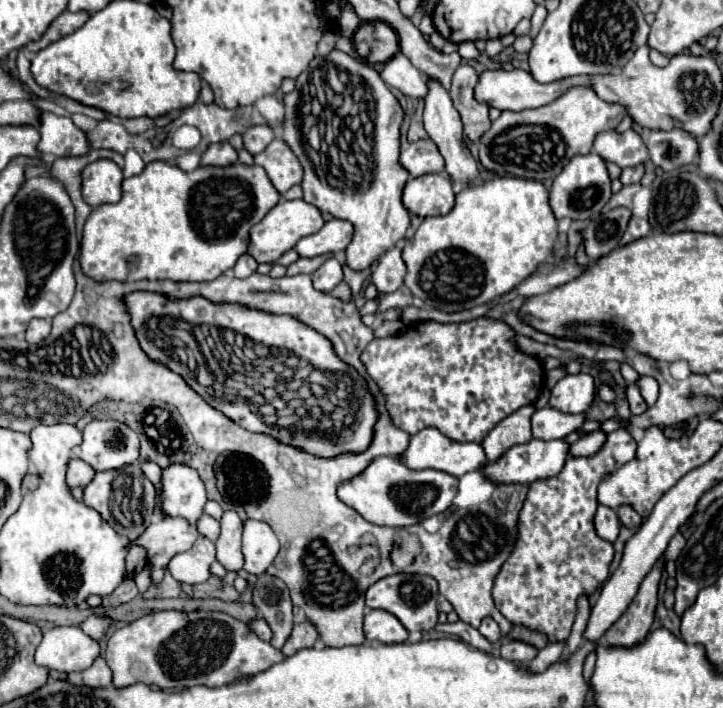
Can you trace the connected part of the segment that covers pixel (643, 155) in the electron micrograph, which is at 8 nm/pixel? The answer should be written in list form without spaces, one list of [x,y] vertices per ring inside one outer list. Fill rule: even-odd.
[[[614,130],[602,132],[600,136],[596,136],[594,152],[598,152],[604,160],[618,164],[620,168],[648,162],[648,148],[634,130],[626,130],[622,134]]]

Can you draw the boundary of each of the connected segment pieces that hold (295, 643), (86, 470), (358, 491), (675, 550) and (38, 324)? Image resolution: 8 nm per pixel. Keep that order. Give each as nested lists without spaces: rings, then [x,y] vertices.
[[[308,620],[300,622],[300,624],[294,624],[294,630],[292,630],[288,642],[282,648],[282,654],[292,656],[296,650],[312,648],[316,638],[318,638],[318,632],[316,632],[316,628],[312,628],[312,624]]]
[[[72,458],[72,460],[68,462],[66,484],[68,484],[70,488],[76,488],[76,486],[84,486],[84,484],[88,484],[88,482],[92,480],[92,476],[94,476],[94,470],[92,470],[88,464],[84,464],[82,460]]]
[[[394,456],[374,458],[366,470],[338,486],[338,498],[378,526],[412,526],[444,512],[458,492],[458,480],[440,470],[410,470]]]
[[[678,532],[672,540],[670,540],[670,544],[668,544],[668,548],[666,548],[666,552],[664,552],[664,560],[668,562],[668,560],[676,560],[678,556],[680,556],[680,552],[682,552],[682,548],[684,548],[684,536]]]
[[[34,318],[34,320],[28,324],[28,330],[26,330],[26,342],[38,344],[38,342],[42,342],[48,334],[50,334],[50,320],[38,320],[38,318]]]

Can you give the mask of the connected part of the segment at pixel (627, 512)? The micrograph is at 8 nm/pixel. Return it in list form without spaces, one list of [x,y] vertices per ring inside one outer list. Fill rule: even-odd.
[[[628,506],[618,508],[618,518],[620,518],[622,526],[632,528],[632,530],[636,530],[636,528],[642,524],[642,516],[640,516],[640,514],[636,514],[636,512],[634,512],[632,508],[628,508]]]

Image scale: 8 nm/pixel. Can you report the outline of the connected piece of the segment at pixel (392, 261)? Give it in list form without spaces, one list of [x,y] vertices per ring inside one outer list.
[[[392,248],[380,258],[378,266],[374,268],[372,284],[378,288],[380,294],[388,294],[396,292],[402,286],[404,276],[406,276],[406,264],[400,256],[400,250]]]

